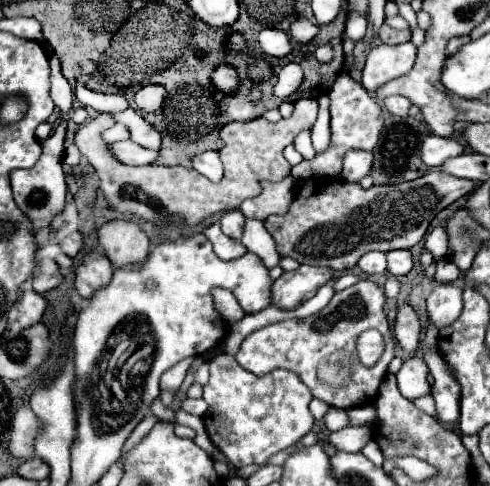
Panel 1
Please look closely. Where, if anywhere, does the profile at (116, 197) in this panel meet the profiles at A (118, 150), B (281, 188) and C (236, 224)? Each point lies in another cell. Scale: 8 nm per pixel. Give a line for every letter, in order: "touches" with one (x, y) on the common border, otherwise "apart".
A: touches (124, 163)
B: touches (261, 187)
C: touches (230, 210)

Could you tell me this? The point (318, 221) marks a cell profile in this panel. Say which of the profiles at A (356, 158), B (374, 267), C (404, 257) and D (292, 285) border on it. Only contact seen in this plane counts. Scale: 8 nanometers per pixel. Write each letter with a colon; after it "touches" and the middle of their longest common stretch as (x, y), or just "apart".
A: touches (347, 181)
B: touches (370, 251)
C: touches (397, 249)
D: touches (318, 265)

